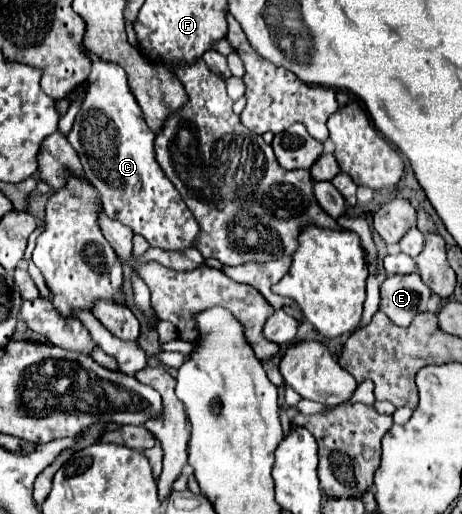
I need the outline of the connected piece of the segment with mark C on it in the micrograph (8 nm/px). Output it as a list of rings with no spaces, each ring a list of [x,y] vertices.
[[[86,50],[86,54],[92,60],[92,70],[88,78],[88,92],[86,98],[76,114],[74,128],[68,134],[68,142],[78,152],[80,162],[84,166],[86,178],[90,184],[98,190],[100,202],[104,212],[126,224],[132,226],[134,234],[140,234],[148,240],[150,246],[162,248],[162,250],[184,250],[194,246],[194,238],[198,236],[198,224],[194,222],[194,216],[184,206],[182,198],[178,198],[178,192],[174,190],[174,184],[162,174],[162,168],[158,162],[154,162],[154,132],[146,126],[142,118],[142,110],[128,86],[128,78],[122,66],[110,60],[102,60],[100,56],[94,56]]]

